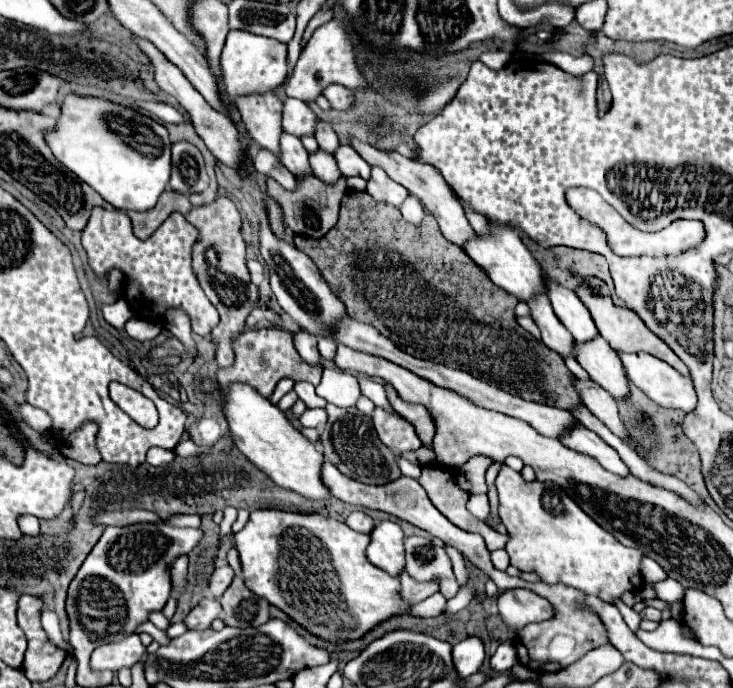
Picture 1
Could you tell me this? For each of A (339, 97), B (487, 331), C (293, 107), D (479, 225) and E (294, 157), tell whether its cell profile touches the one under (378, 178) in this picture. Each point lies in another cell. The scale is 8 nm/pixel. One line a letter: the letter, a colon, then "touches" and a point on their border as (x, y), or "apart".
A: apart
B: touches (381, 201)
C: apart
D: apart
E: apart

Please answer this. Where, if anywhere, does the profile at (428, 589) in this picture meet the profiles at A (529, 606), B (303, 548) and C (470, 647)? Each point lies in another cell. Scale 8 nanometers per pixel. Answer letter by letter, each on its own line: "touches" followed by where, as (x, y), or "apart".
A: apart
B: touches (399, 591)
C: apart

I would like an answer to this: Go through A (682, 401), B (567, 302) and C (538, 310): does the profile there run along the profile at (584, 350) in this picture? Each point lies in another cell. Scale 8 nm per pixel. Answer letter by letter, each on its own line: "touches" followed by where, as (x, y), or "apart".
A: touches (624, 367)
B: touches (587, 341)
C: touches (575, 349)

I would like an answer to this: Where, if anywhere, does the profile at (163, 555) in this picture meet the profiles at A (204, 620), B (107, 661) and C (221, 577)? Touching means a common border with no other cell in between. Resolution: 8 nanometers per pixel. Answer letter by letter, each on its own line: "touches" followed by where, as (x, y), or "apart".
A: apart
B: touches (107, 643)
C: apart

